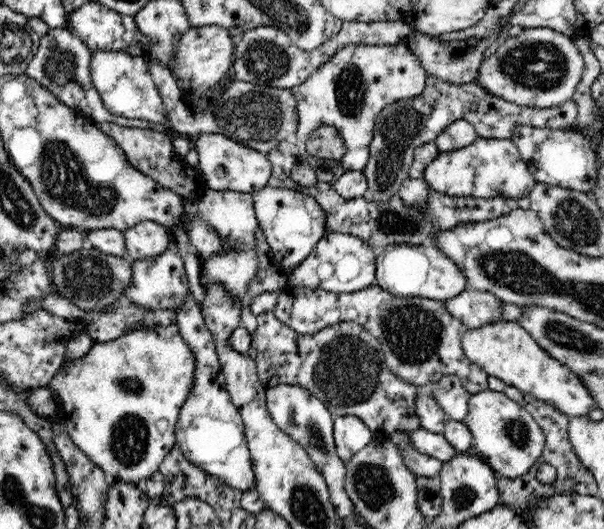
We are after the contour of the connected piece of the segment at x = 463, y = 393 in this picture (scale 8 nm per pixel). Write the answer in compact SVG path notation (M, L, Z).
M457 375L443 376L433 384L432 395L445 411L446 418L463 421L468 411L469 391Z

